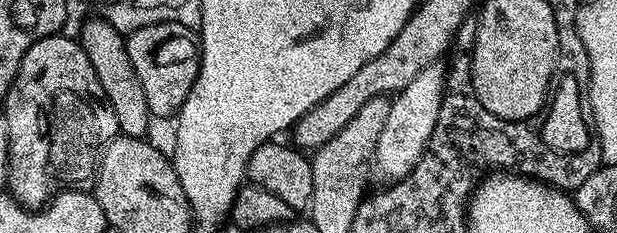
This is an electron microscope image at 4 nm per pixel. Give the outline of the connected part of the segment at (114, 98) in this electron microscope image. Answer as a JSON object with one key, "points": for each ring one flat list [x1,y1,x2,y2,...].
{"points":[[106,21,99,22,83,24,82,46,86,57,90,57,90,65,94,65,96,80,102,85,104,95,114,109,116,130,121,136,129,139,147,136,150,116,146,105,146,93,142,93,142,81,138,81,138,73,134,73,125,36]]}

